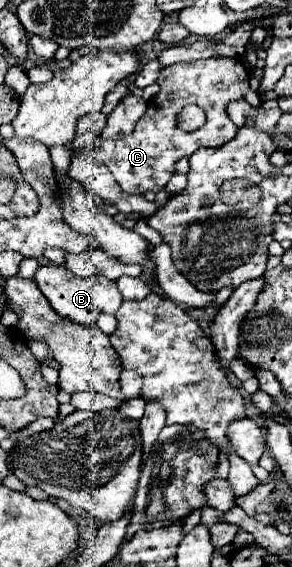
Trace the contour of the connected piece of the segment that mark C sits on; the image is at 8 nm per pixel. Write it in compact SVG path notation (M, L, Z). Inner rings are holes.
M203 59L195 63L177 63L171 67L163 67L159 71L157 85L159 93L149 99L147 111L139 119L135 131L131 135L123 135L123 139L103 139L99 147L91 151L93 159L103 163L119 183L121 191L143 195L145 191L161 191L175 171L175 161L181 157L191 157L199 147L219 147L233 139L237 127L231 123L227 115L227 103L235 99L245 99L245 93L251 89L249 85L251 71L245 61L239 59ZM197 105L205 111L205 125L195 131L183 131L177 125L177 115L183 107Z

